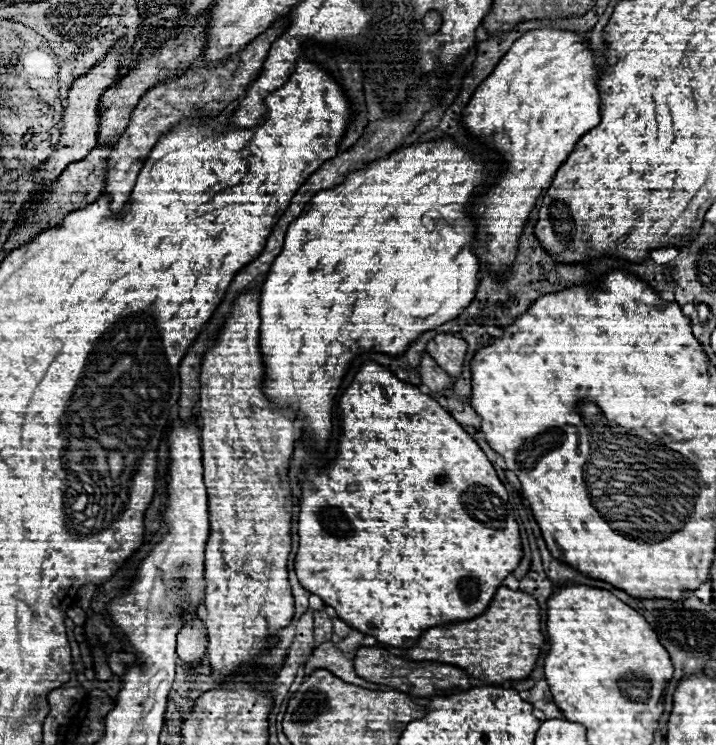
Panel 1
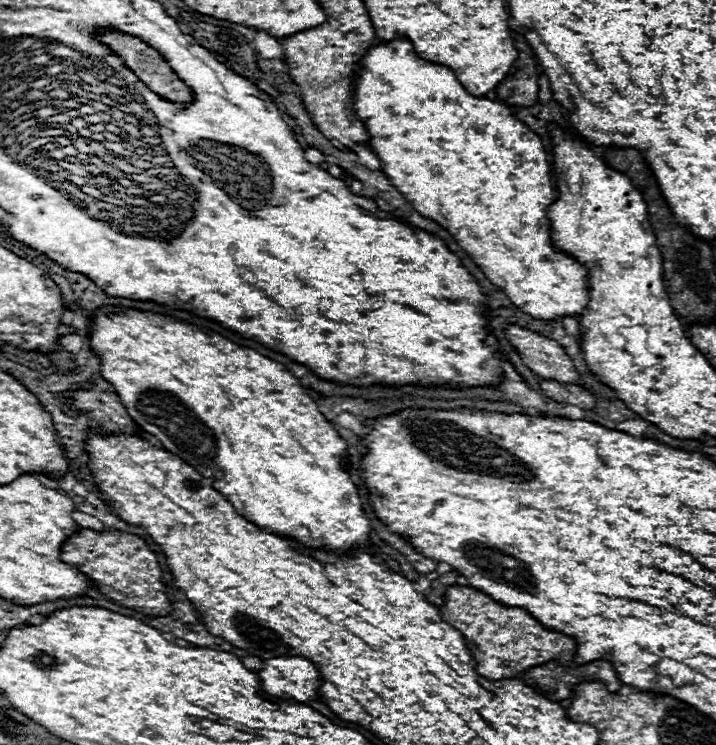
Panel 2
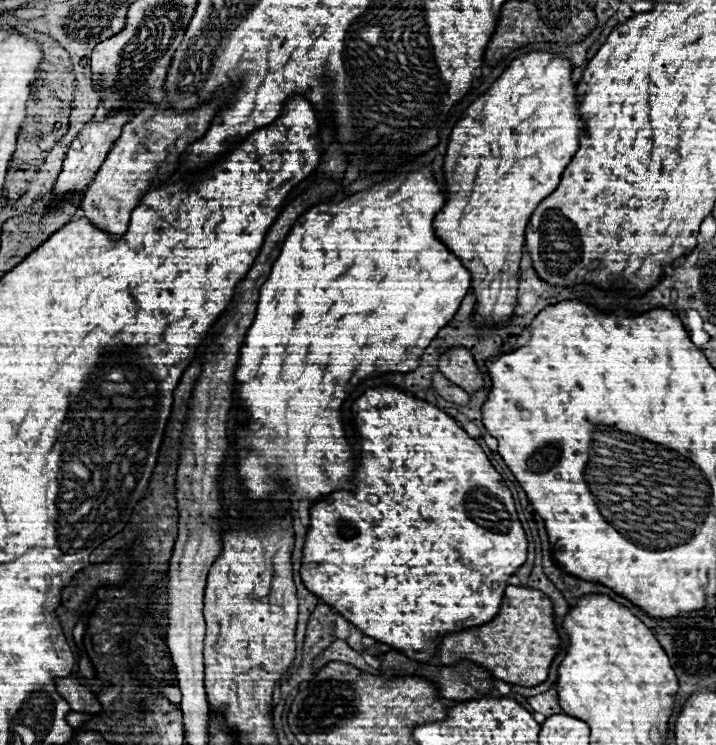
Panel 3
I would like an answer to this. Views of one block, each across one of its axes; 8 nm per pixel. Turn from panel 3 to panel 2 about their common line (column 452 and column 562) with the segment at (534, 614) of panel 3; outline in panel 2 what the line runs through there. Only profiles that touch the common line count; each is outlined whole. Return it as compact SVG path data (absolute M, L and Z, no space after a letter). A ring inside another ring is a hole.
M450 586L440 606L440 616L444 622L462 632L468 640L468 648L476 658L476 670L480 676L490 680L514 678L526 668L544 664L548 660L570 662L576 654L574 638L548 630L536 618L532 618L522 608L508 608L482 594L480 590L468 586Z

